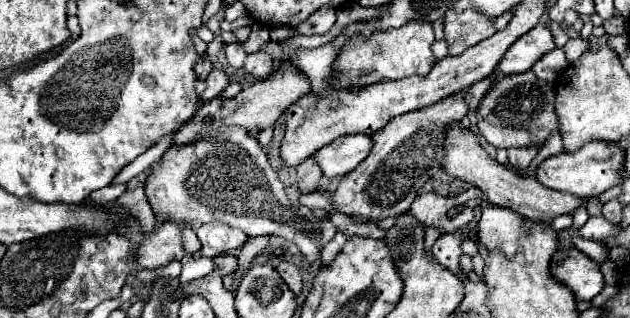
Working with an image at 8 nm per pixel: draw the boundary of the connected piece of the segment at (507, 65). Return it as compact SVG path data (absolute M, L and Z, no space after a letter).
M536 25L508 49L506 57L498 65L498 71L502 71L504 75L530 71L532 65L552 49L556 49L552 31L544 25Z

